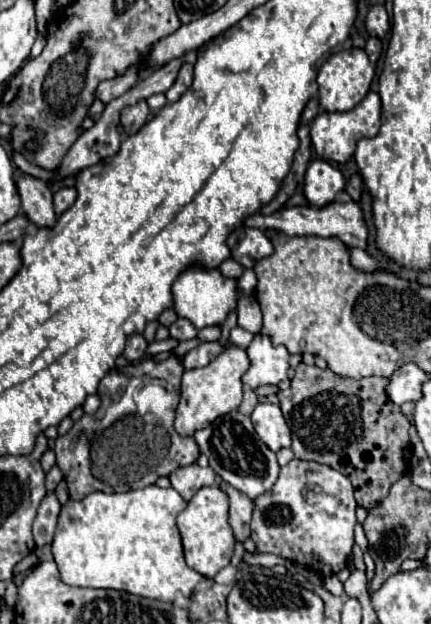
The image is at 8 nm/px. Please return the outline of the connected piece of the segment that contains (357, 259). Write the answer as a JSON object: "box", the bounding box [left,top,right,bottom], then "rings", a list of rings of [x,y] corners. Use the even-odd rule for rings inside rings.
{"box":[349,248,379,272],"rings":[[[349,248],[351,250],[351,264],[357,266],[359,270],[367,270],[367,272],[375,272],[379,270],[379,262],[377,258],[373,258],[369,252],[365,250],[355,250],[355,248]]]}

